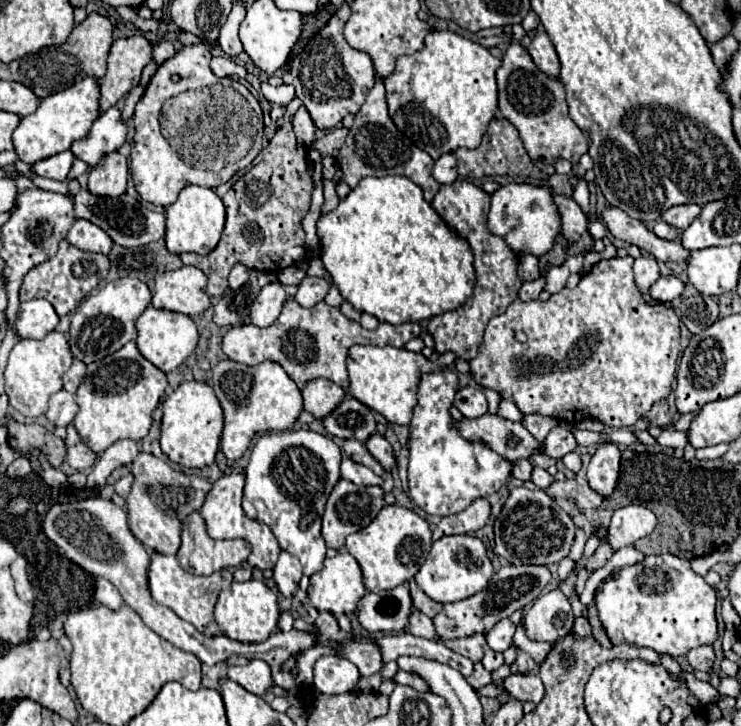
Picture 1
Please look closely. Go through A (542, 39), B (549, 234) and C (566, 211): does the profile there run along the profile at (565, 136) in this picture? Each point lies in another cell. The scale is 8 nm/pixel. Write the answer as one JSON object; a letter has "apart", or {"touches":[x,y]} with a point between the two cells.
{"A":{"touches":[538,67]},"B":"apart","C":"apart"}

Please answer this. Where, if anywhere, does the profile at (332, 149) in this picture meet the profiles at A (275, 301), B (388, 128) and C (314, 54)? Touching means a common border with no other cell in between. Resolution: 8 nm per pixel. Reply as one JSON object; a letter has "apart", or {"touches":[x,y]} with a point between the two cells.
{"A":"apart","B":{"touches":[343,143]},"C":{"touches":[332,128]}}

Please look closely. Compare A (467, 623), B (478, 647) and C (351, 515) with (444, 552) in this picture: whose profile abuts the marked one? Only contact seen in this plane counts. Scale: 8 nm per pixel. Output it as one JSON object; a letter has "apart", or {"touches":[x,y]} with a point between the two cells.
{"A":{"touches":[474,594]},"B":"apart","C":"apart"}

